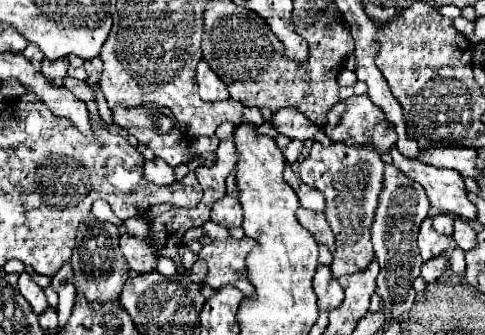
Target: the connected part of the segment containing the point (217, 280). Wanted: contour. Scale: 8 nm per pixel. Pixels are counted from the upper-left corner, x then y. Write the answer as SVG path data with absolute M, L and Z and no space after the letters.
M226 239L212 241L200 249L200 259L208 263L208 273L204 283L212 289L222 289L226 285L238 287L247 298L254 297L254 285L248 281L246 257L256 245L254 239Z

